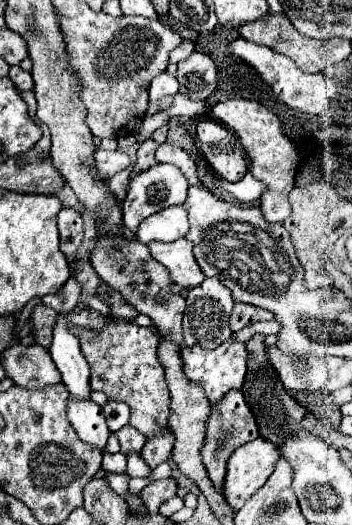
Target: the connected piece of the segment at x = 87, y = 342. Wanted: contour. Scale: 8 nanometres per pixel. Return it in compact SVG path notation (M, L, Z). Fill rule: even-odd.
M108 317L106 329L102 329L100 333L76 327L72 327L72 333L80 337L82 353L90 363L92 391L104 391L108 399L126 401L132 409L130 425L144 433L144 437L152 437L152 433L160 433L160 429L170 429L170 393L164 379L164 367L158 359L160 335L154 327L140 327L126 319Z

